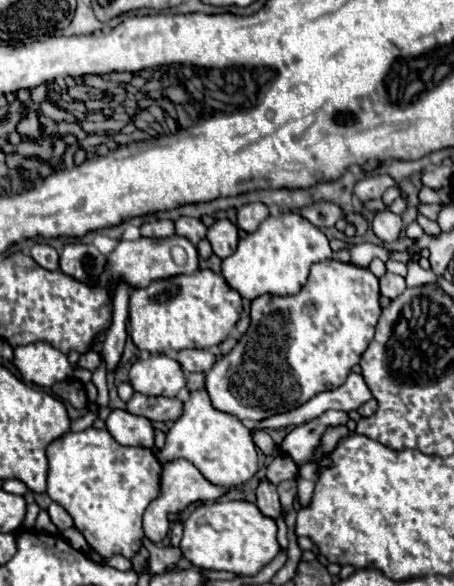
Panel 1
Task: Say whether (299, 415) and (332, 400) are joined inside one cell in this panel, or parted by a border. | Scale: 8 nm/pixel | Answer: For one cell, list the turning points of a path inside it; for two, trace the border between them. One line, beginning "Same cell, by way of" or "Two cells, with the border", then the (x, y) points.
Same cell, by way of (315, 407)

